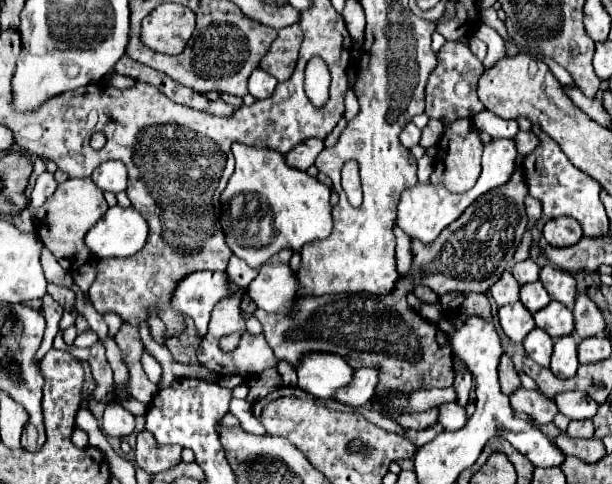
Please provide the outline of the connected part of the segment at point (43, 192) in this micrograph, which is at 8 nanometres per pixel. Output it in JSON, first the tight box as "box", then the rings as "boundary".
{"box":[29,172,57,210],"boundary":[[[43,172],[39,178],[37,178],[37,184],[35,184],[35,188],[33,188],[33,194],[31,194],[31,206],[29,206],[29,210],[37,210],[53,192],[55,192],[55,188],[57,188],[57,182],[55,182],[55,178],[53,178],[53,174],[51,172]]]}

